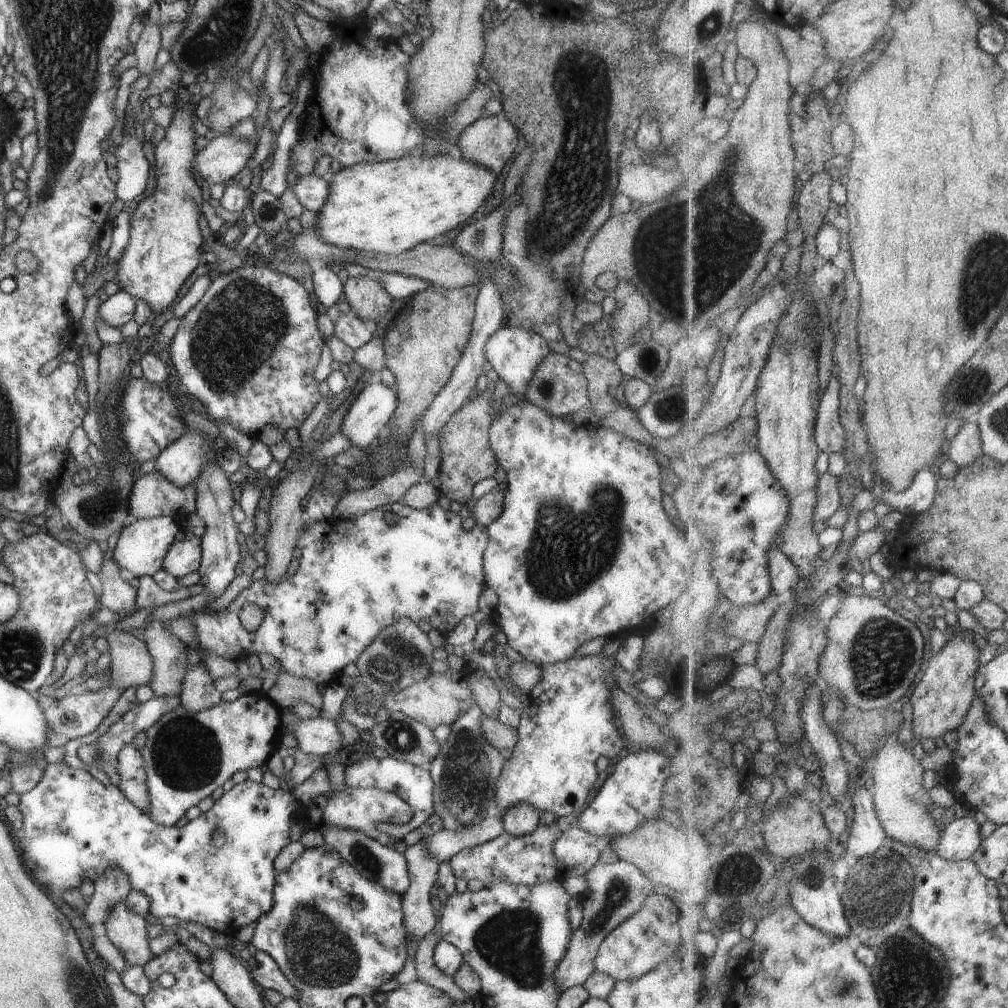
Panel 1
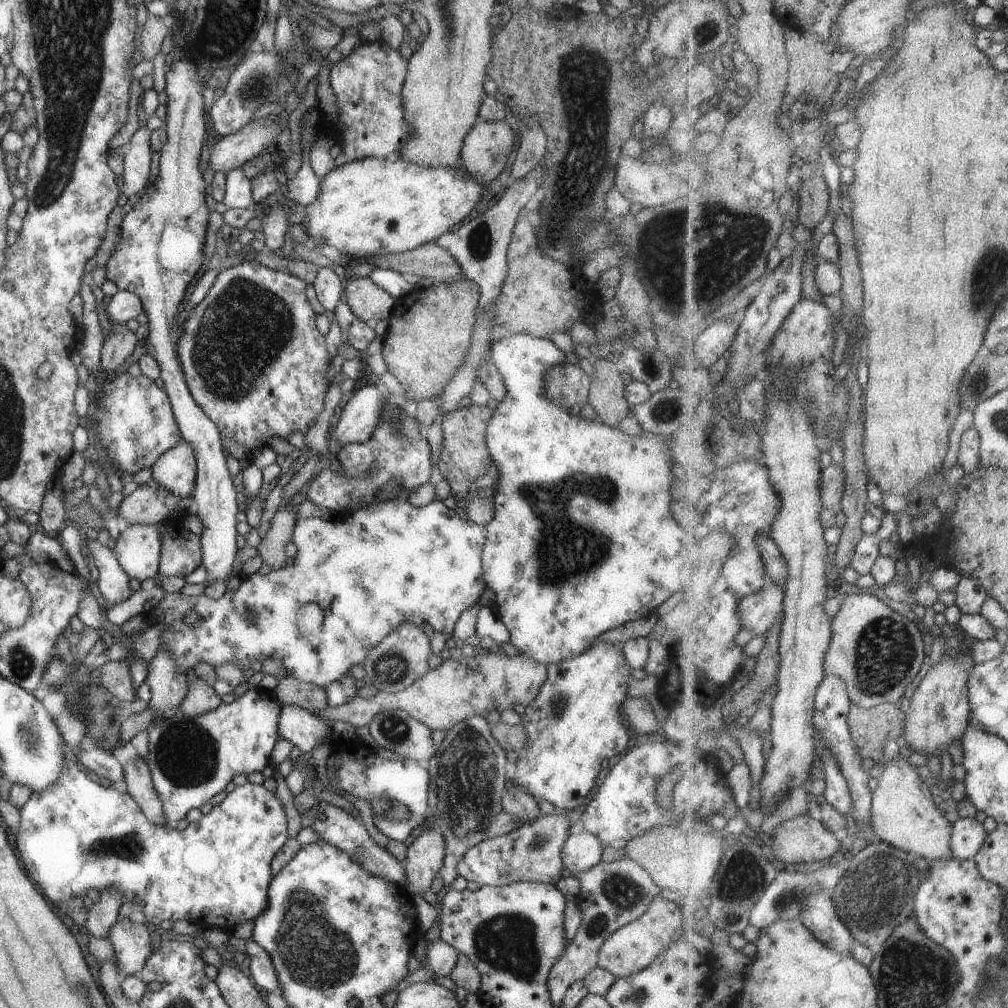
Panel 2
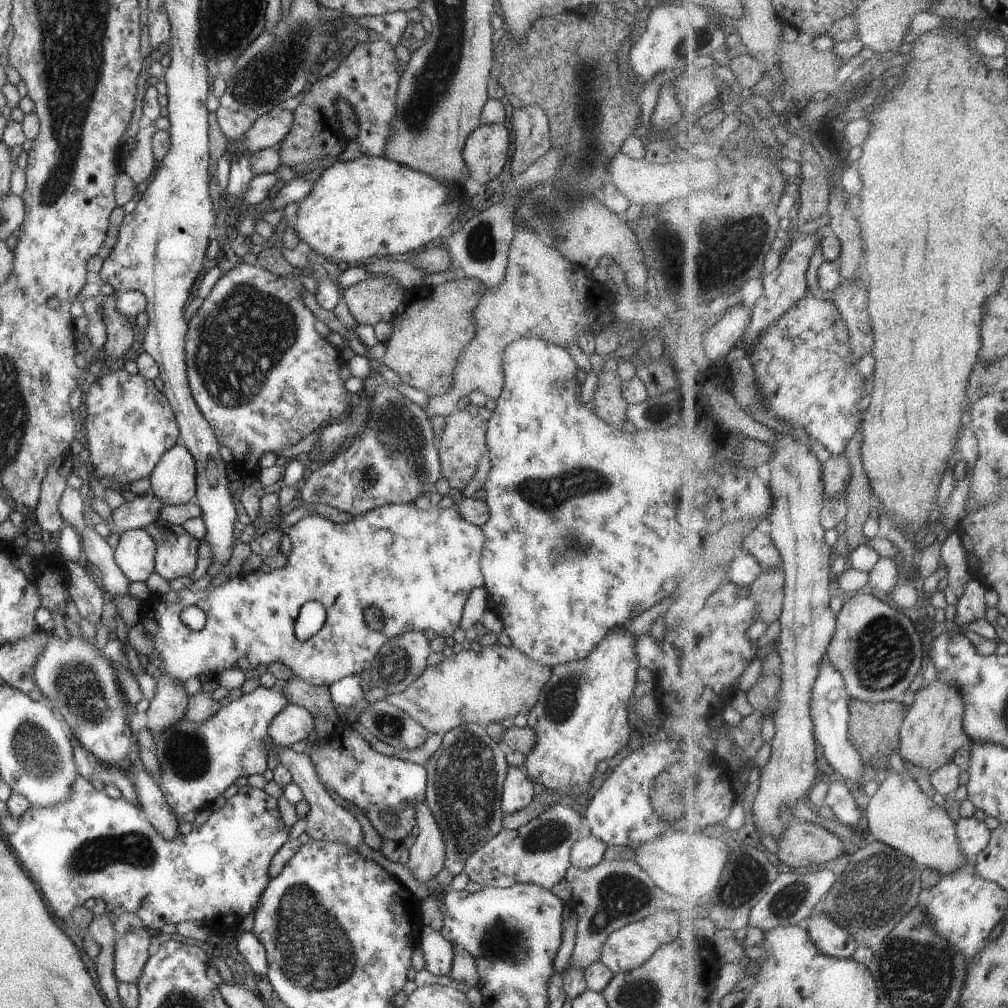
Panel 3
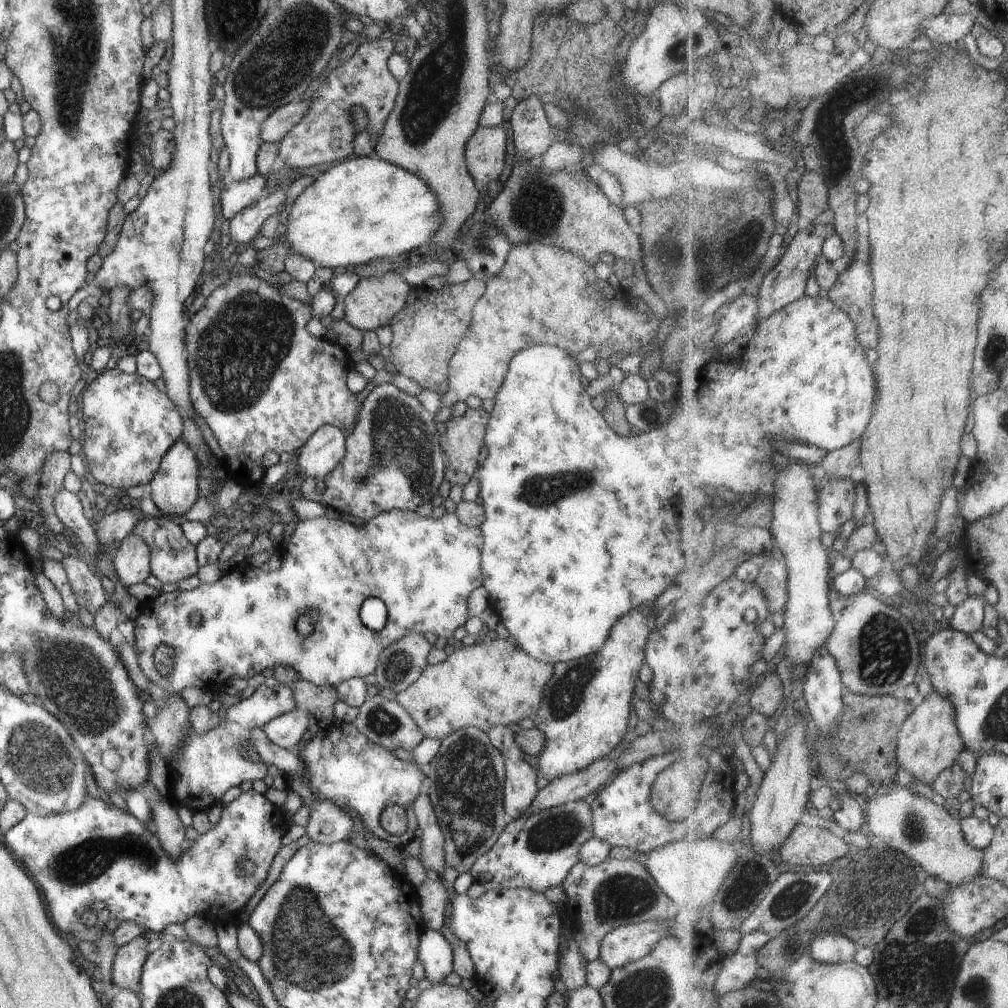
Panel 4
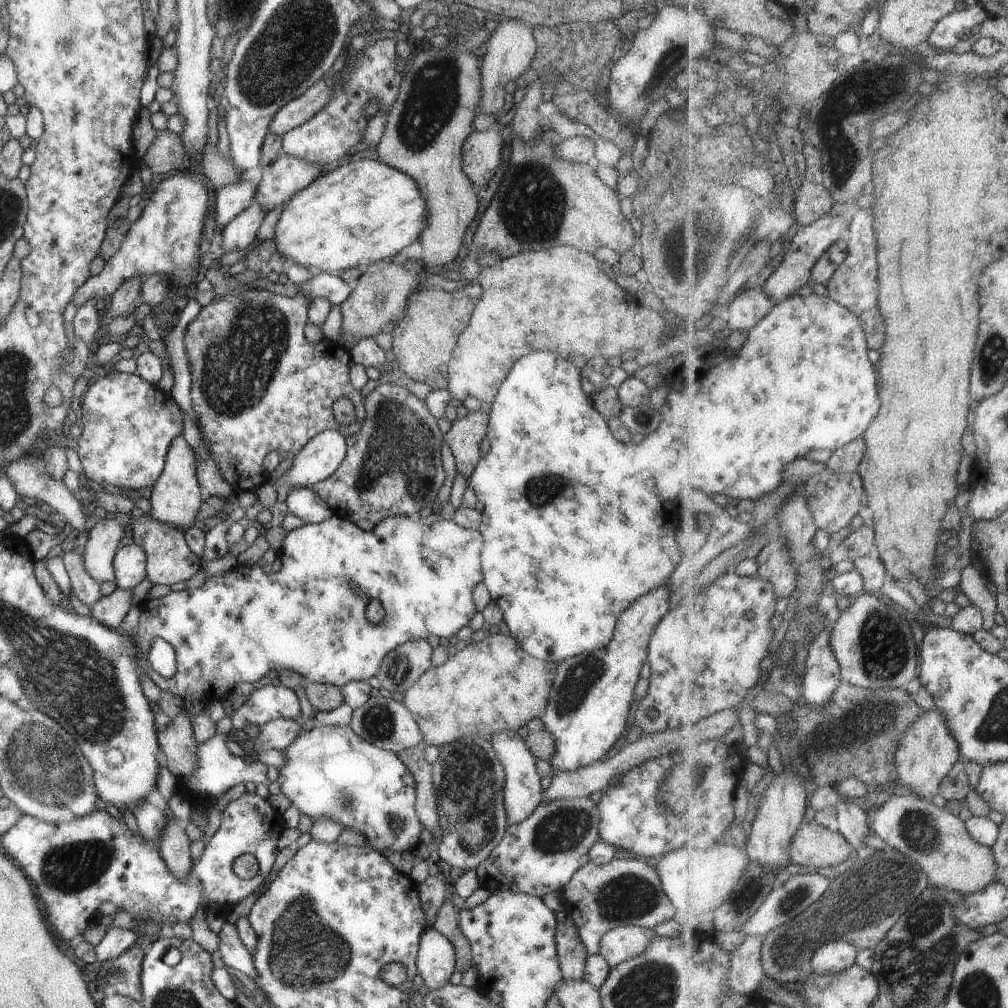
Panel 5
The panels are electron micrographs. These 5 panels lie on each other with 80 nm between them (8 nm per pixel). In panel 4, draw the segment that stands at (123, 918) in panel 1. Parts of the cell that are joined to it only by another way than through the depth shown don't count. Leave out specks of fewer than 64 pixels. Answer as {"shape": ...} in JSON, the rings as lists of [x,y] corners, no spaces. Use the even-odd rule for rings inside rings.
{"shape":[[[144,934],[133,937],[127,944],[120,946],[112,962],[111,982],[119,989],[129,989],[137,994],[140,989],[143,962],[151,947],[145,940]]]}

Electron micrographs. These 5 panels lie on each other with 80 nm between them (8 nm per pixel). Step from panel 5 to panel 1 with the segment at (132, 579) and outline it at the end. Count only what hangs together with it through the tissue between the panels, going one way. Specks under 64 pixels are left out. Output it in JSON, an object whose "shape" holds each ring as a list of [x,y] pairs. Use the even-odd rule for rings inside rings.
{"shape":[[[170,517],[135,519],[118,532],[116,545],[109,554],[127,577],[151,577],[162,568],[164,554],[177,530],[177,524]]]}

